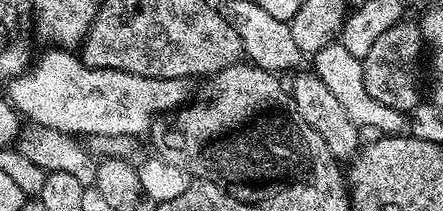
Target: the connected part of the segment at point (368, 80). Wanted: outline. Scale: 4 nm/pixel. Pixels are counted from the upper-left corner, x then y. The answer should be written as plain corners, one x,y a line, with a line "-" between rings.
403,19
399,23
395,23
393,27
388,28
387,31
383,31
383,35
371,46
371,51
367,51
367,55
361,58
363,87
367,87
371,99
383,103
383,107
391,107
404,114
408,114
423,101
423,97
421,97
421,53
423,57
425,40
421,34
420,24
416,20
409,20

